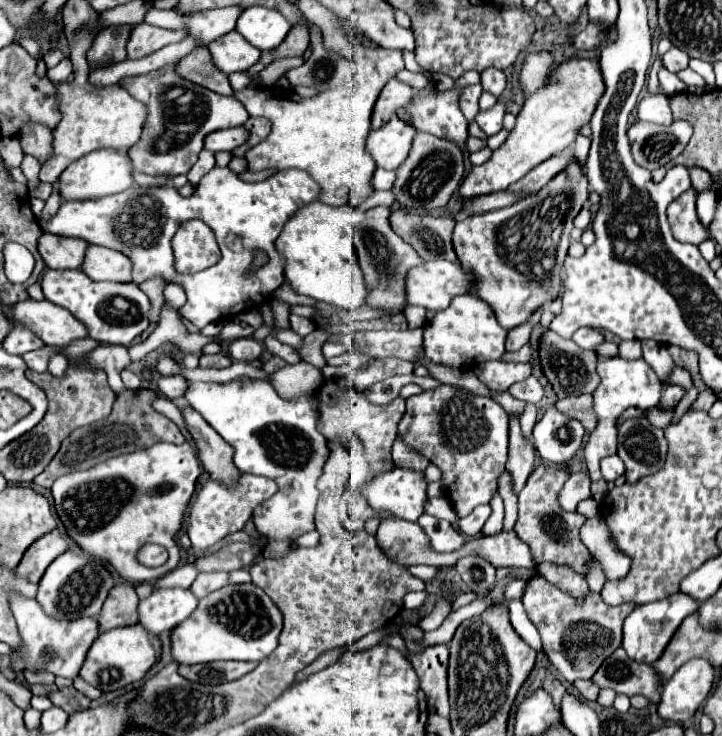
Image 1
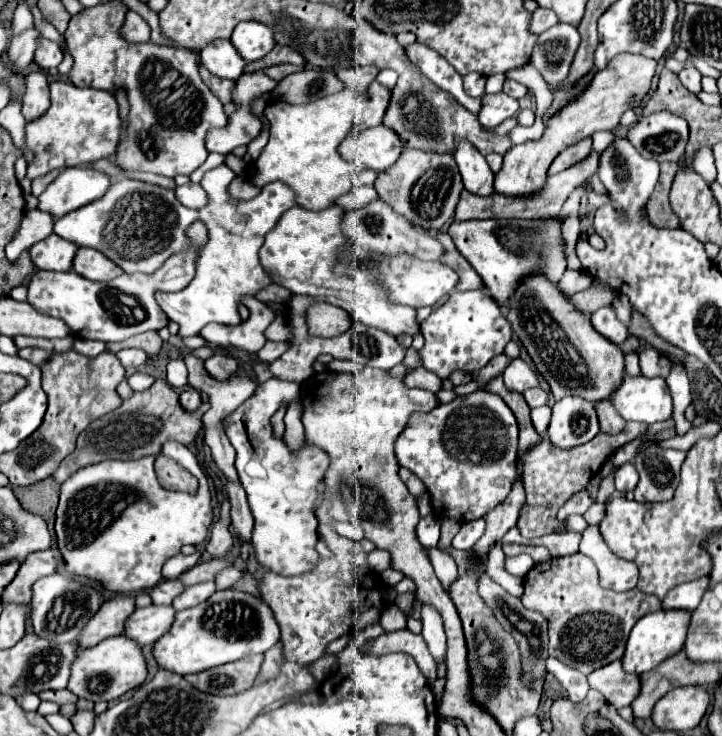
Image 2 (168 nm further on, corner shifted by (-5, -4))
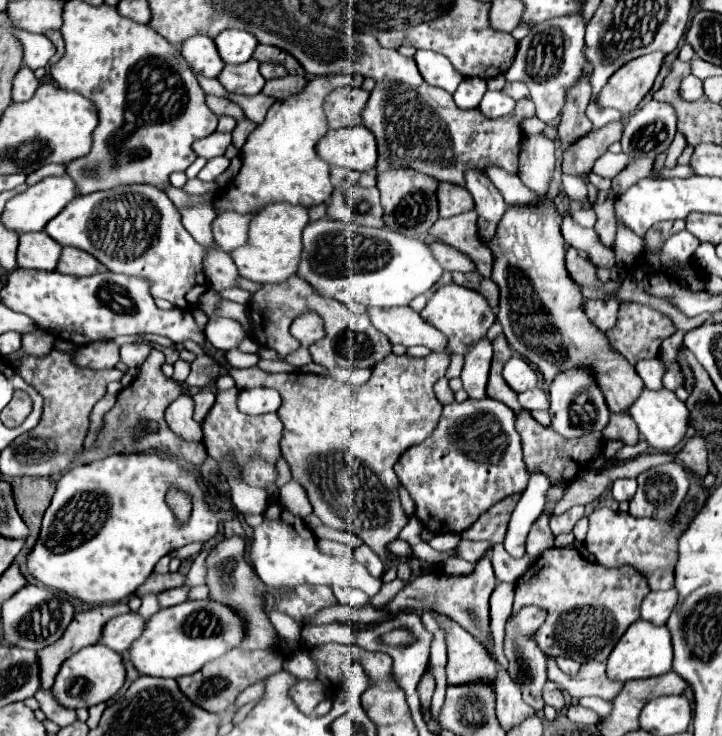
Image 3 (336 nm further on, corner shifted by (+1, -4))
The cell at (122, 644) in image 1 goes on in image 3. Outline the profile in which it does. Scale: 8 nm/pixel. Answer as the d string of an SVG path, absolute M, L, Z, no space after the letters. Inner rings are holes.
M92 644L76 654L72 654L68 660L64 660L54 686L52 686L52 696L56 696L56 702L64 708L90 708L94 704L110 700L124 684L126 680L126 670L122 664L122 656L104 644Z

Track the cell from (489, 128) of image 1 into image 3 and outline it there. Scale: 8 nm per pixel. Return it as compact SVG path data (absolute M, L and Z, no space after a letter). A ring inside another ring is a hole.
M500 90L486 92L478 108L486 116L504 116L504 114L508 114L508 112L514 110L514 100L508 94L500 92Z

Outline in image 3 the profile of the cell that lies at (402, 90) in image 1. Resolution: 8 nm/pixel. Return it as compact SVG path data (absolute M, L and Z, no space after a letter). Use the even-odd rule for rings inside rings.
M336 88L332 90L324 100L324 114L330 128L346 128L346 126L358 126L360 112L366 106L368 92L362 88Z

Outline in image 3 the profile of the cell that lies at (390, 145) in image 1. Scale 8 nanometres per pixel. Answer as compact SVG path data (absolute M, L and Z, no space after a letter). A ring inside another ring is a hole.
M366 126L328 130L316 144L316 154L328 164L356 174L372 172L378 160L376 138Z

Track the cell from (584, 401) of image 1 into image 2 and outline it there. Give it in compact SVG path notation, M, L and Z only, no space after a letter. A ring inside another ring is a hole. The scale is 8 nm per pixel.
M600 400L594 404L598 412L598 422L600 422L600 432L604 434L618 434L624 428L624 420L620 414L614 410L614 406L608 400Z

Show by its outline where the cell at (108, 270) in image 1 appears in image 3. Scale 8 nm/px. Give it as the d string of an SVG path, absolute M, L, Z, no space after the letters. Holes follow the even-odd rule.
M64 248L62 256L58 260L56 270L60 274L72 274L72 276L92 276L106 272L106 266L100 264L92 254L78 250L78 248Z

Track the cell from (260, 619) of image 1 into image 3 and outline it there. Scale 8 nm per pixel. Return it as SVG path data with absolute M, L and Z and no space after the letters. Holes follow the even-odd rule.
M194 600L162 608L148 618L144 632L130 648L130 662L144 676L180 678L198 672L206 662L236 648L244 638L242 618L228 606L214 600Z

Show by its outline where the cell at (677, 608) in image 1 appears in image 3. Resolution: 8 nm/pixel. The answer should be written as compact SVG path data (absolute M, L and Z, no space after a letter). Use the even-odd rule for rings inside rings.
M638 620L628 628L628 632L620 638L620 644L610 652L606 660L606 674L612 680L628 682L628 680L640 680L640 678L654 678L662 676L672 670L672 642L670 632L666 626L652 626L644 620Z

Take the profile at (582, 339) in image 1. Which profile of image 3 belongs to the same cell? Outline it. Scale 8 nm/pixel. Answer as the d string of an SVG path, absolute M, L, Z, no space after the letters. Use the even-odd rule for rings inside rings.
M586 300L584 304L588 320L592 320L592 324L602 332L608 332L616 324L618 308L620 304L616 300Z

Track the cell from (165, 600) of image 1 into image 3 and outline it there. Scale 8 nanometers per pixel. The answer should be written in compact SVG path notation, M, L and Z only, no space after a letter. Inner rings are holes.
M136 612L116 616L116 618L108 620L108 624L104 624L100 644L112 648L114 652L124 652L142 634L144 626L146 626L146 620L142 616L138 616Z

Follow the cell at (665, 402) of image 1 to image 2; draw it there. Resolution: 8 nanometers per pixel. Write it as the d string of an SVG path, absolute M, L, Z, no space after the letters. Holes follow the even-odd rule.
M626 422L626 428L618 432L618 436L606 436L598 434L590 442L570 448L570 450L558 450L552 448L546 438L538 446L534 446L524 458L522 458L522 484L526 490L526 502L522 506L522 514L518 520L518 530L522 536L542 536L542 534L556 534L566 532L566 520L558 520L556 512L564 500L568 500L574 492L580 492L588 486L590 478L594 478L600 470L600 466L610 458L620 446L626 442L646 434L646 424L634 424Z

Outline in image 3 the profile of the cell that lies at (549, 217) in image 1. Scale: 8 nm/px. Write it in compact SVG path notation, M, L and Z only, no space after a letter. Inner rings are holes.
M474 210L464 212L464 214L456 214L452 218L436 220L436 224L430 228L430 238L436 242L450 244L450 246L458 248L460 252L468 254L472 260L476 260L478 272L482 276L490 278L494 256L490 252L490 246L484 244L478 236Z

